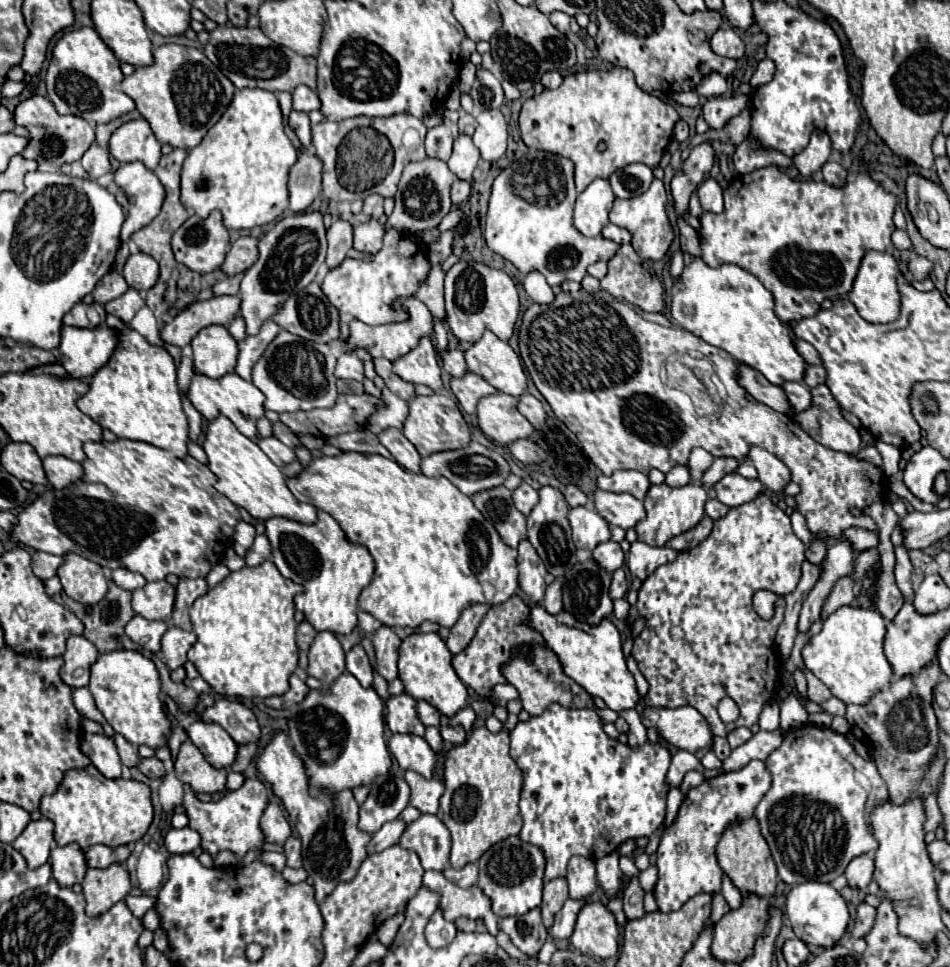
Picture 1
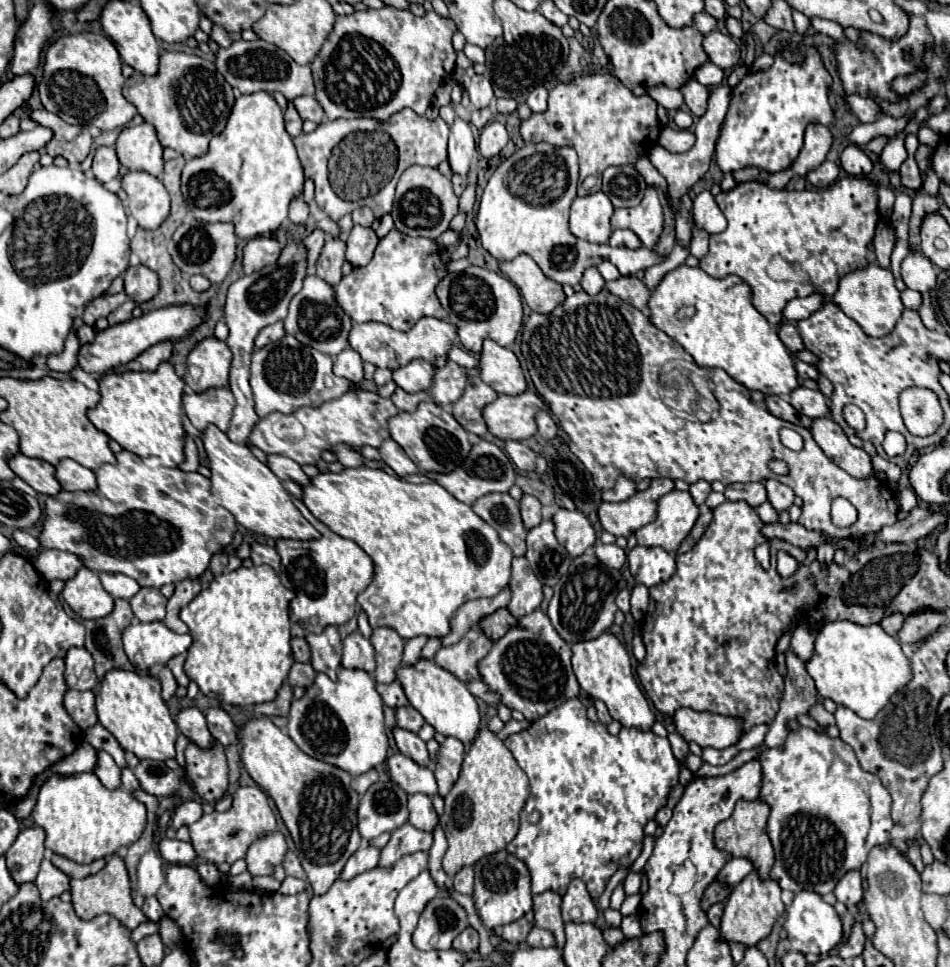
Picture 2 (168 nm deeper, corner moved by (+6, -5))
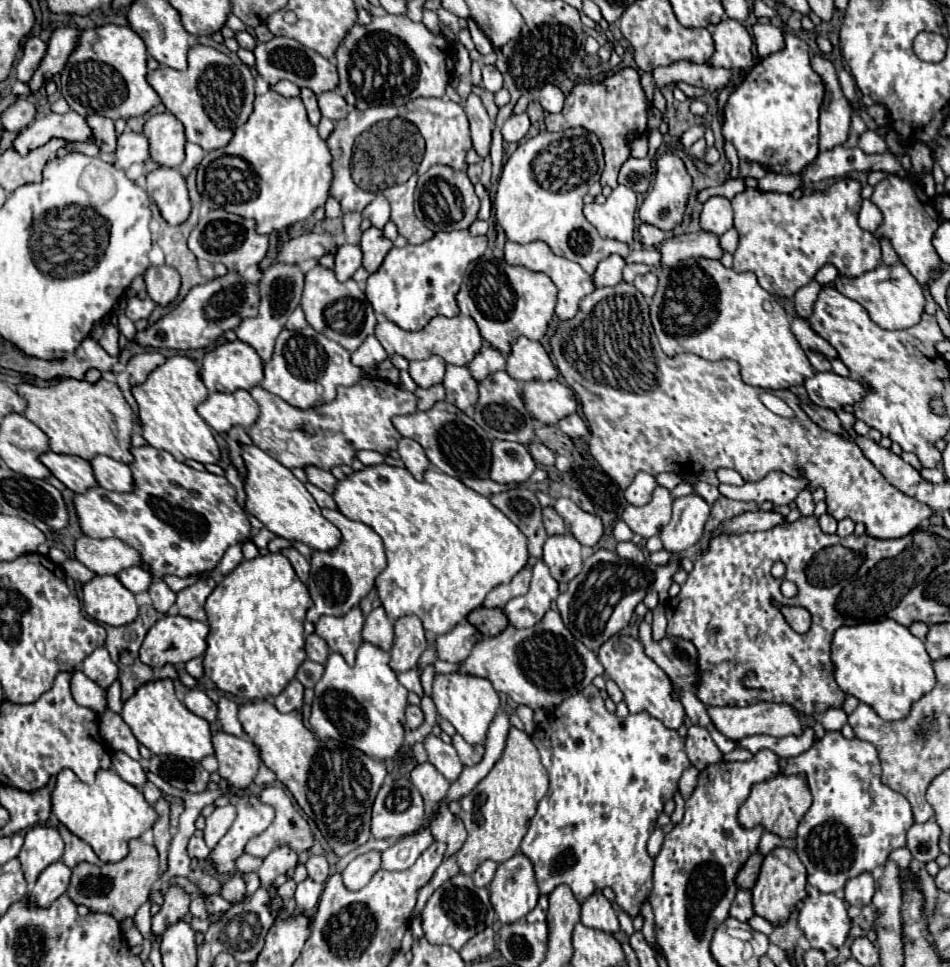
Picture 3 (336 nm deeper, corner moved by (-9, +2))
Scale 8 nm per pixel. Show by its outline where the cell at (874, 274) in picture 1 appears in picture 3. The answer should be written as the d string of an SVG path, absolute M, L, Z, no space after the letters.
M881 264L875 270L869 270L867 274L855 278L839 276L835 280L835 288L847 298L859 302L867 310L869 318L885 330L905 330L915 326L921 320L921 314L927 304L921 284L915 278L911 278L911 272L903 264L893 264L893 266Z

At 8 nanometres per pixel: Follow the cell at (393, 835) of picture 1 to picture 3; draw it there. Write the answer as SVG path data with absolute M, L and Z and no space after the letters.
M379 852L361 854L353 862L349 862L349 866L343 870L343 884L349 890L361 890L373 878L373 874L379 870L379 866L381 866Z

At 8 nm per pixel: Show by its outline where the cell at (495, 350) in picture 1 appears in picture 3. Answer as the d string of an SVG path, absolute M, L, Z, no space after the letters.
M519 338L507 358L507 372L521 382L527 380L555 380L559 376L547 350L529 338Z

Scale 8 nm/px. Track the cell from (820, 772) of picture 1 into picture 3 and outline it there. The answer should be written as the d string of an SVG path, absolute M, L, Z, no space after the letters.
M825 732L823 740L817 740L801 756L789 758L787 766L783 768L785 774L801 774L801 772L807 774L813 804L799 822L795 850L809 872L809 884L819 888L821 892L843 890L849 878L859 876L863 872L873 872L875 868L885 864L885 860L895 848L905 846L905 838L881 838L881 834L877 834L871 828L871 818L869 818L869 806L873 802L871 800L871 778L873 778L873 766L877 762L879 762L877 750L869 742L863 742L857 738L847 740L841 736L841 732Z

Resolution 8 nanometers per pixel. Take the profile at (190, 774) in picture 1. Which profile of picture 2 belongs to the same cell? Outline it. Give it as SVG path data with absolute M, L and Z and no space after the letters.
M188 743L186 755L186 777L196 795L204 801L212 803L224 797L228 787L228 765L222 753L222 745L218 743L216 749L204 751L194 743Z

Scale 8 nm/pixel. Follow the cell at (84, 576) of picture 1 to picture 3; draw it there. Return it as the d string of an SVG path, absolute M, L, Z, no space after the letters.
M95 576L83 586L83 604L87 614L101 624L125 626L137 618L135 596L117 580L117 576Z

